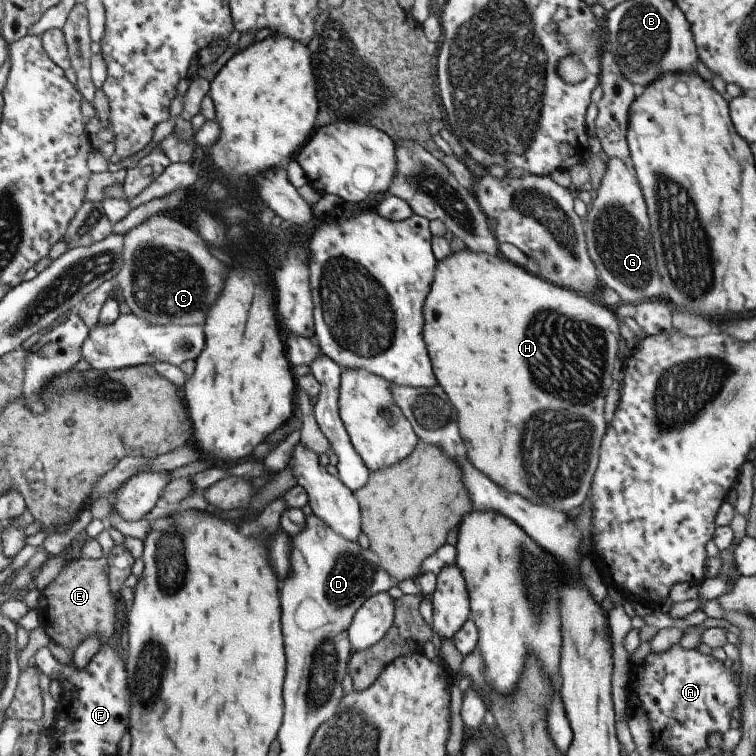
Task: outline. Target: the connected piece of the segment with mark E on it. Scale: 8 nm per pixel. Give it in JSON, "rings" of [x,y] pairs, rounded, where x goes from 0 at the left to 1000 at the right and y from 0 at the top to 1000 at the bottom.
{"rings":[[[135,733],[128,739],[102,738],[81,751],[81,757],[62,772],[53,783],[44,786],[44,796],[46,802],[44,807],[49,815],[50,828],[54,829],[60,839],[73,852],[86,857],[98,856],[118,844],[118,841],[136,841],[138,849],[149,839],[149,824],[155,815],[152,811],[157,808],[157,799],[148,790],[148,780],[143,771],[144,749],[143,741]]]}

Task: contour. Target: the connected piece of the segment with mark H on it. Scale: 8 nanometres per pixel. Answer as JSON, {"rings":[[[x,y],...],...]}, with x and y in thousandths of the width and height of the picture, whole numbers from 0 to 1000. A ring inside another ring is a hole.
{"rings":[[[615,327],[575,349],[557,410],[557,444],[565,455],[573,495],[604,542],[607,577],[618,590],[620,611],[663,647],[742,677],[767,669],[778,657],[792,582],[802,567],[798,532],[811,503],[808,489],[820,446],[821,422],[811,411],[698,361],[660,337],[623,333]],[[739,519],[750,519],[753,526],[739,524]],[[729,553],[737,553],[737,569]]]}

